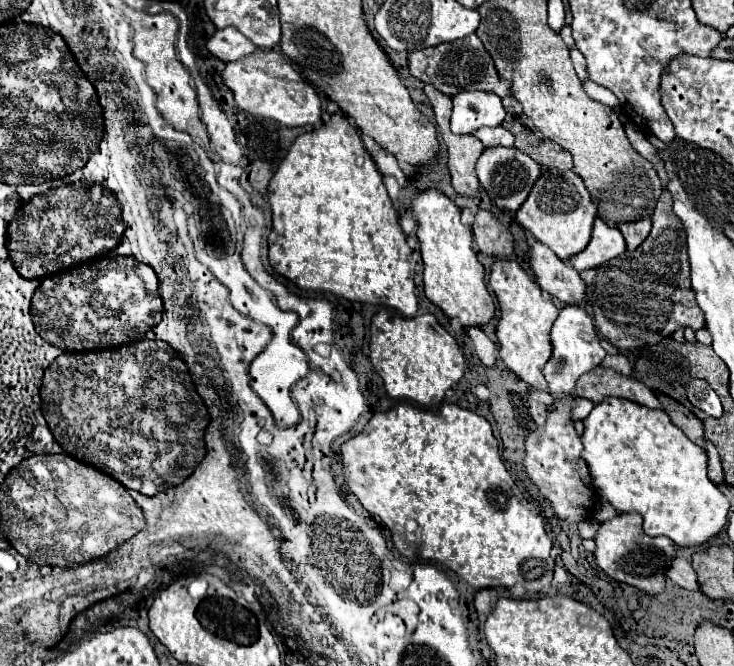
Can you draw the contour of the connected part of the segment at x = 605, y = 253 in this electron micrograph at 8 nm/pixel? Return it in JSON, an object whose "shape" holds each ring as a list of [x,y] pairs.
{"shape":[[[595,219],[589,245],[579,255],[575,255],[569,263],[581,273],[585,269],[593,269],[593,267],[599,267],[599,265],[615,259],[625,249],[627,249],[625,239],[617,231],[617,227],[609,227],[605,221]]]}

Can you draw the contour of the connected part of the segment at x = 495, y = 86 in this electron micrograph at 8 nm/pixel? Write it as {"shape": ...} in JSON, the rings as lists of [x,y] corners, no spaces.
{"shape":[[[475,33],[467,35],[459,41],[449,41],[449,43],[421,49],[421,51],[413,51],[413,53],[409,53],[407,65],[415,79],[419,79],[421,83],[433,85],[437,91],[441,91],[449,97],[461,93],[461,91],[479,91],[479,89],[497,93],[499,97],[511,95],[511,83],[497,75],[491,55],[487,53],[487,49],[483,47],[483,43],[479,41],[479,37]]]}

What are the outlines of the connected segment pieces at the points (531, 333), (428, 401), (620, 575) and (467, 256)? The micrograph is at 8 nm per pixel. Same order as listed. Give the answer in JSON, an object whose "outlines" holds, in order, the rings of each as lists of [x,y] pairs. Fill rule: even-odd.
{"outlines":[[[[497,261],[491,269],[489,285],[501,307],[497,339],[499,339],[499,353],[501,353],[503,363],[507,365],[509,371],[513,371],[519,379],[523,379],[531,389],[549,391],[547,381],[541,371],[553,351],[549,331],[555,321],[555,315],[559,315],[559,309],[543,293],[543,289],[521,269],[517,261]]],[[[391,309],[377,311],[371,319],[369,349],[371,365],[381,375],[387,393],[395,399],[409,399],[429,409],[437,409],[445,391],[463,377],[465,357],[459,345],[429,313],[403,317]]],[[[619,513],[609,521],[599,525],[595,535],[595,563],[603,569],[609,577],[633,585],[641,591],[657,595],[665,589],[665,573],[675,557],[675,543],[667,537],[649,537],[641,529],[643,519],[639,513]]],[[[429,189],[425,193],[419,193],[413,201],[413,213],[417,217],[417,237],[421,245],[421,257],[425,263],[425,297],[435,303],[449,319],[457,319],[463,329],[467,327],[483,327],[495,317],[495,303],[485,287],[485,269],[477,261],[477,255],[471,249],[473,233],[469,227],[461,223],[461,209],[443,193]]]]}

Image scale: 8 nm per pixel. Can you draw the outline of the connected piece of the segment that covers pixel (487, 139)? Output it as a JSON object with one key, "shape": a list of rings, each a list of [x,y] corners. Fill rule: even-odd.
{"shape":[[[483,127],[473,133],[485,147],[513,147],[513,135],[503,127]]]}

